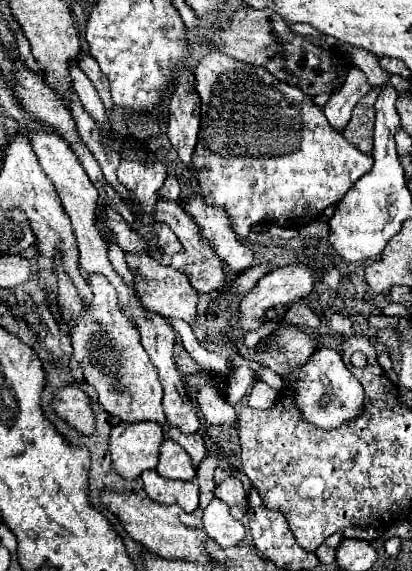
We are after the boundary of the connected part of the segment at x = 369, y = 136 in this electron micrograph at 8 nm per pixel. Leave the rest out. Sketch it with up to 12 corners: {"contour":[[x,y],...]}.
{"contour":[[378,91],[358,101],[342,133],[366,155],[374,143]]}

